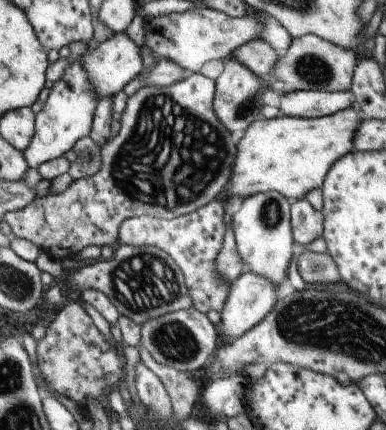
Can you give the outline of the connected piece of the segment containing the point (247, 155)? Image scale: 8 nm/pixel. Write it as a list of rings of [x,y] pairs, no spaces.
[[[354,108],[318,118],[290,117],[281,114],[271,120],[261,118],[255,121],[247,129],[247,132],[238,138],[234,174],[230,178],[230,184],[226,186],[223,199],[226,200],[234,196],[245,199],[254,196],[254,194],[266,192],[278,192],[286,198],[295,198],[296,200],[306,197],[310,190],[324,186],[330,168],[340,158],[344,158],[346,154],[354,151],[354,138],[356,138],[360,124],[362,124],[362,118]]]

